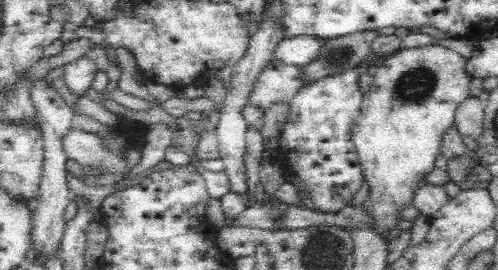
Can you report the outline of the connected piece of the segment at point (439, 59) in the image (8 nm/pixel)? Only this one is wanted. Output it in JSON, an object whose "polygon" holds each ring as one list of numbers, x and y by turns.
{"polygon":[[432,43,421,47,401,47,394,52,395,55,385,57,383,65,377,67,371,89,363,94,359,117,352,126,352,143,370,190,364,202,365,208,377,218,371,229,377,233,393,233,397,237,396,223,401,221,398,209,412,205,411,189,422,185,424,182,420,176,435,166,440,154,441,135,449,125,454,125,454,109,468,98,473,77,465,69,465,58,443,45]]}

